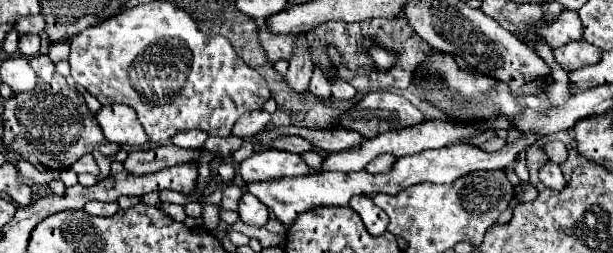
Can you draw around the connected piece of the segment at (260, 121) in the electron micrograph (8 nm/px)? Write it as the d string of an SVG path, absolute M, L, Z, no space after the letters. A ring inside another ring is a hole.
M255 110L251 114L243 114L243 118L239 118L233 126L233 134L241 136L241 138L253 138L255 134L263 132L267 128L267 124L271 122L271 114L265 110Z

